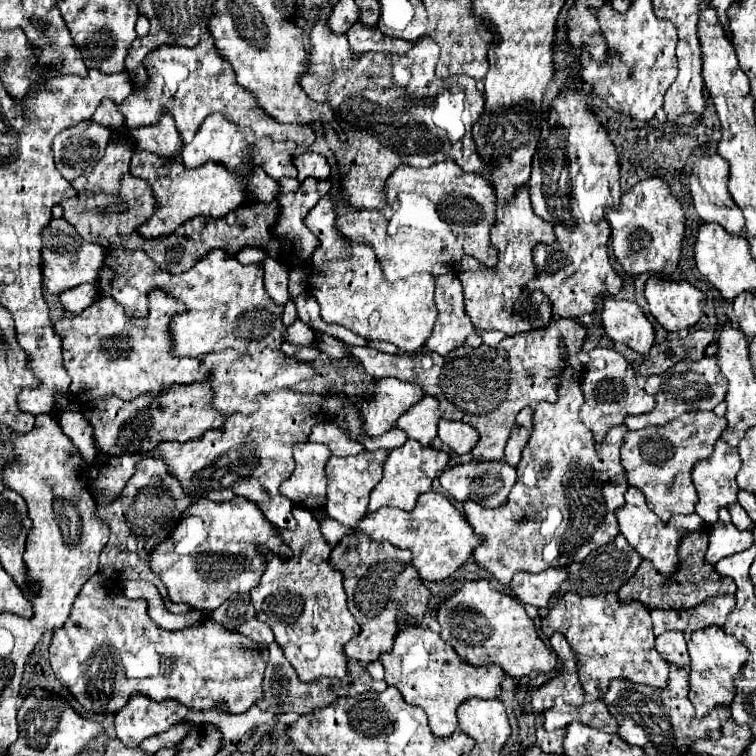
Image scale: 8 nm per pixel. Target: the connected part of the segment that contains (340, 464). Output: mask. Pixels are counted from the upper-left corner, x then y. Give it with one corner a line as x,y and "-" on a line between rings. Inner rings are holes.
378,449
378,451
362,451
356,457
336,457
332,455
326,463
326,477
328,477
328,501
326,501
326,513
330,517
342,521
342,525
354,527
356,521
360,521
368,511
368,497
370,491
378,485
382,479
384,461
390,455
390,449

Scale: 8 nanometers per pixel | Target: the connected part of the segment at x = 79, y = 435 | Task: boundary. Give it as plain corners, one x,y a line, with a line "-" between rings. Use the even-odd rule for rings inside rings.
62,415
60,427
74,441
74,445
80,449
82,457
86,457
88,463
92,463
96,459
96,451
92,445
90,423
82,415

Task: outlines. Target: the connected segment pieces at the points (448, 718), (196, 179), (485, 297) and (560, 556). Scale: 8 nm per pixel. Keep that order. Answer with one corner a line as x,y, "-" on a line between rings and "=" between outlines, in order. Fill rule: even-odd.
400,613
398,621
400,629
398,635
394,637
392,651
380,655
380,663
386,669
386,683
396,687
410,705
422,707
426,711
434,735
438,737
450,735
458,729
456,719
458,705
470,697
494,699
496,689
506,677
506,673
502,673
498,665
474,667
462,663
460,657
456,657
454,649
446,641
442,641
438,633
434,633
428,627
412,623
406,613
=
134,151
130,173
150,183
154,191
154,199
156,199
152,217
146,223
138,225
138,233
144,239
156,239
162,235
170,235
182,223
198,215
214,217
214,219
228,215
232,209
242,205
242,201
246,201
244,187
250,189
250,193
258,197
258,201
264,201
264,203
274,199
278,193
278,183
270,175
266,175
262,169
254,169
254,177
250,177
250,181
238,181
236,177
230,177
230,173
226,173
226,169
222,169
222,165
218,163
206,163
198,169
186,169
178,159
164,163
158,155
150,151
=
522,185
516,189
512,201
496,207
496,223
492,225
492,241
498,247
498,263
486,267
474,259
462,259
457,277
464,289
464,309
472,323
480,329
498,329
506,335
516,335
530,329
540,329
552,319
550,299
544,293
530,293
526,283
534,277
532,249
536,243
554,243
554,225
538,217
530,203
530,189
=
562,343
562,371
558,375
558,401
540,401
534,407
532,421
534,429
524,445
522,459
518,463
518,479
510,491
508,501
498,509
486,509
474,505
474,501
464,503
466,521
472,525
474,533
482,537
482,543
474,549
472,557
476,563
492,573
494,579
508,585
516,571
540,573
548,567
566,567
570,563
582,561
590,551
610,543
618,535
618,523
614,511
624,505
624,493
628,489
624,469
620,465
620,443
602,443
602,451
596,453
594,435
582,425
578,413
582,407
582,389
576,379
574,369
566,359
568,351
-
552,511
560,511
560,519
554,519

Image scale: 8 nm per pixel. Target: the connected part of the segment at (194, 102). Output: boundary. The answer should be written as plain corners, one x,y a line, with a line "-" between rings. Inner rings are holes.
202,39
194,47
180,45
160,45
154,53
146,57
148,83
142,89
134,89
124,103
120,103
120,113
126,117
124,129
134,131
138,127
154,125
160,121
164,113
170,113
176,121
176,129
180,133
182,143
192,141
198,125
208,117
208,113
222,113
226,119
238,123
240,127
250,127
258,135
270,135
274,141
290,141
288,135
314,135
312,127
304,132
302,127
278,123
272,119
256,101
252,91
246,91
236,83
232,65
220,55
214,45
214,39

